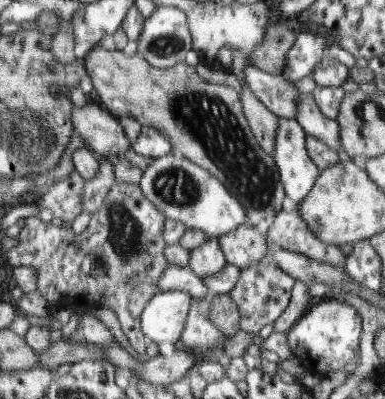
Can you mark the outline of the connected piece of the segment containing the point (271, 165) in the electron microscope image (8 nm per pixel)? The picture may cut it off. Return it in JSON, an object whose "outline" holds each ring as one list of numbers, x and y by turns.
{"outline":[[95,45,85,54,85,69,92,84,105,104,119,117,131,117,141,125,156,128,172,144,174,152,205,168,223,184,224,188,243,206,250,216,247,225,255,227,261,220,275,216,282,210,284,189,282,188,276,162,272,153,261,150,254,132,245,117,242,99,233,87,214,84,203,79,193,66,183,62,169,69,150,66,138,53,126,56,123,51,106,51]]}

